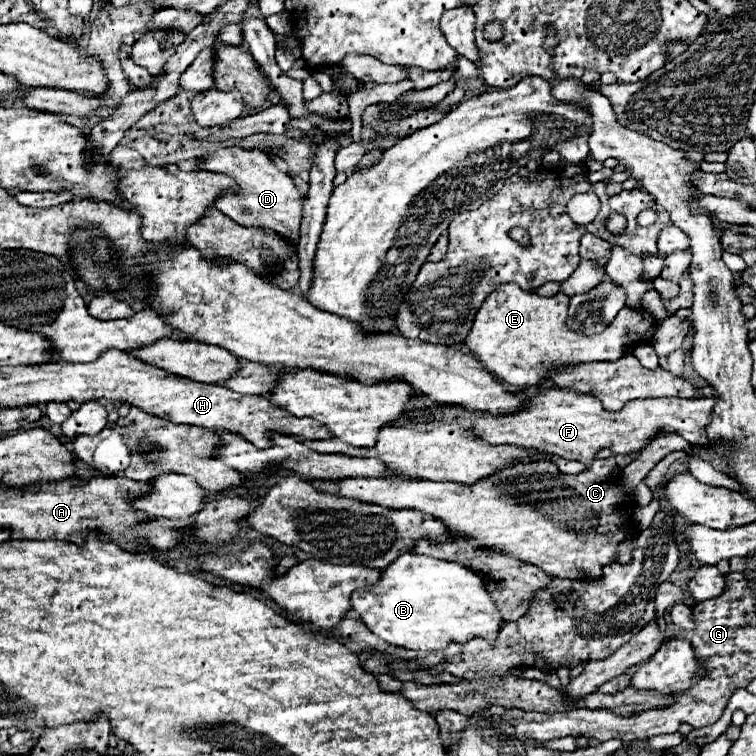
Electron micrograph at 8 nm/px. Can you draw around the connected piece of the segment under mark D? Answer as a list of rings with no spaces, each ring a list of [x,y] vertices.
[[[239,146],[219,148],[213,154],[201,156],[197,168],[205,168],[211,172],[227,174],[235,180],[237,190],[229,190],[221,194],[213,206],[233,218],[239,224],[259,226],[265,230],[273,230],[281,234],[283,238],[289,238],[293,242],[299,240],[299,224],[301,224],[301,206],[303,206],[303,194],[297,192],[295,182],[289,174],[281,172],[275,162],[261,150],[243,150]]]

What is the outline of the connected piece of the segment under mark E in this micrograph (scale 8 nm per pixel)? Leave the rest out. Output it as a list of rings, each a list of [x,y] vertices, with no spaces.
[[[501,284],[483,300],[473,320],[473,328],[461,344],[483,364],[485,370],[489,370],[501,382],[525,388],[545,380],[545,372],[551,366],[581,364],[593,360],[619,360],[631,344],[651,340],[657,328],[655,320],[643,310],[623,308],[601,334],[577,334],[571,332],[565,324],[567,304],[569,296],[563,292],[543,298],[535,292],[517,288],[517,284]]]

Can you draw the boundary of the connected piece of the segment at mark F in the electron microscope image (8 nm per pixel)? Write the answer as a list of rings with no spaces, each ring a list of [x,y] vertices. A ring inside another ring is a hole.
[[[541,388],[531,400],[523,404],[523,408],[515,414],[505,416],[481,416],[475,420],[473,430],[475,436],[481,436],[481,440],[489,444],[515,444],[521,448],[537,448],[541,452],[557,454],[567,460],[579,460],[585,466],[593,462],[593,454],[599,448],[609,448],[613,454],[631,454],[639,452],[657,432],[677,432],[681,434],[689,444],[701,446],[707,442],[705,426],[709,424],[709,414],[713,410],[715,398],[649,398],[649,400],[631,400],[625,404],[625,408],[617,412],[609,412],[601,406],[599,400],[595,400],[589,394],[581,394],[573,388]]]

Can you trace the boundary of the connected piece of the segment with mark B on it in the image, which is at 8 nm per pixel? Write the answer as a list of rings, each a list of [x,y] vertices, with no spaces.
[[[405,552],[397,556],[385,570],[381,570],[375,584],[367,586],[369,592],[353,592],[351,608],[359,614],[361,622],[379,638],[393,646],[419,650],[419,652],[433,652],[441,650],[451,642],[467,642],[475,636],[495,640],[497,630],[503,624],[499,610],[495,608],[493,600],[485,592],[483,580],[469,568],[463,568],[455,562],[437,560],[431,556],[419,556],[413,552]]]

